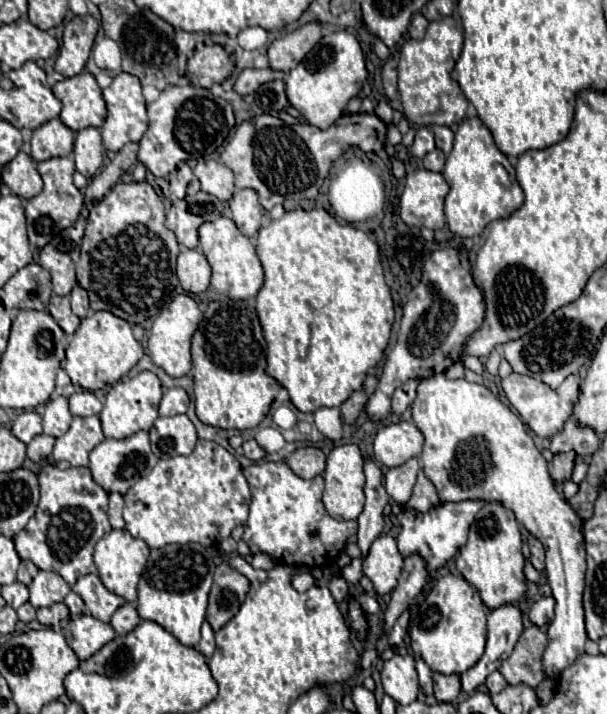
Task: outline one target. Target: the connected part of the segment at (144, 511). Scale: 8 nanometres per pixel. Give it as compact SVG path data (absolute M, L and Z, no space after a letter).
M198 440L190 456L174 456L168 460L160 460L144 480L138 480L124 494L124 520L126 530L134 538L144 540L150 548L162 548L168 544L186 544L186 542L216 546L230 536L234 526L246 522L248 506L250 506L250 488L242 474L240 462L220 444L210 440Z

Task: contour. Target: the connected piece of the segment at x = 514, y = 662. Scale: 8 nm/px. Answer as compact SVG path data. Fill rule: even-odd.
M530 626L522 632L514 652L502 662L498 672L506 678L508 684L528 684L536 688L544 680L542 654L548 644L548 636L538 626Z

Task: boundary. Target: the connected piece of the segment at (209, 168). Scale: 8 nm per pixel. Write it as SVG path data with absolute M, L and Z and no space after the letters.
M216 160L198 162L194 168L194 176L200 180L202 190L226 202L234 194L234 174L232 170Z

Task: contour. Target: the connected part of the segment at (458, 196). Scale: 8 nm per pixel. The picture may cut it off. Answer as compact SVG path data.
M476 116L460 122L454 136L454 148L446 158L442 176L450 184L450 192L446 196L446 224L462 238L478 236L486 224L510 216L524 202L524 192L516 180L514 166L494 144L486 124Z

